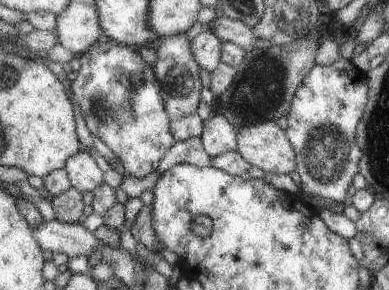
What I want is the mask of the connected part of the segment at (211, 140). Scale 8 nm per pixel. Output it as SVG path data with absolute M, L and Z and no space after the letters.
M215 115L202 123L202 133L199 138L203 150L211 157L233 151L236 148L236 131L226 118Z

